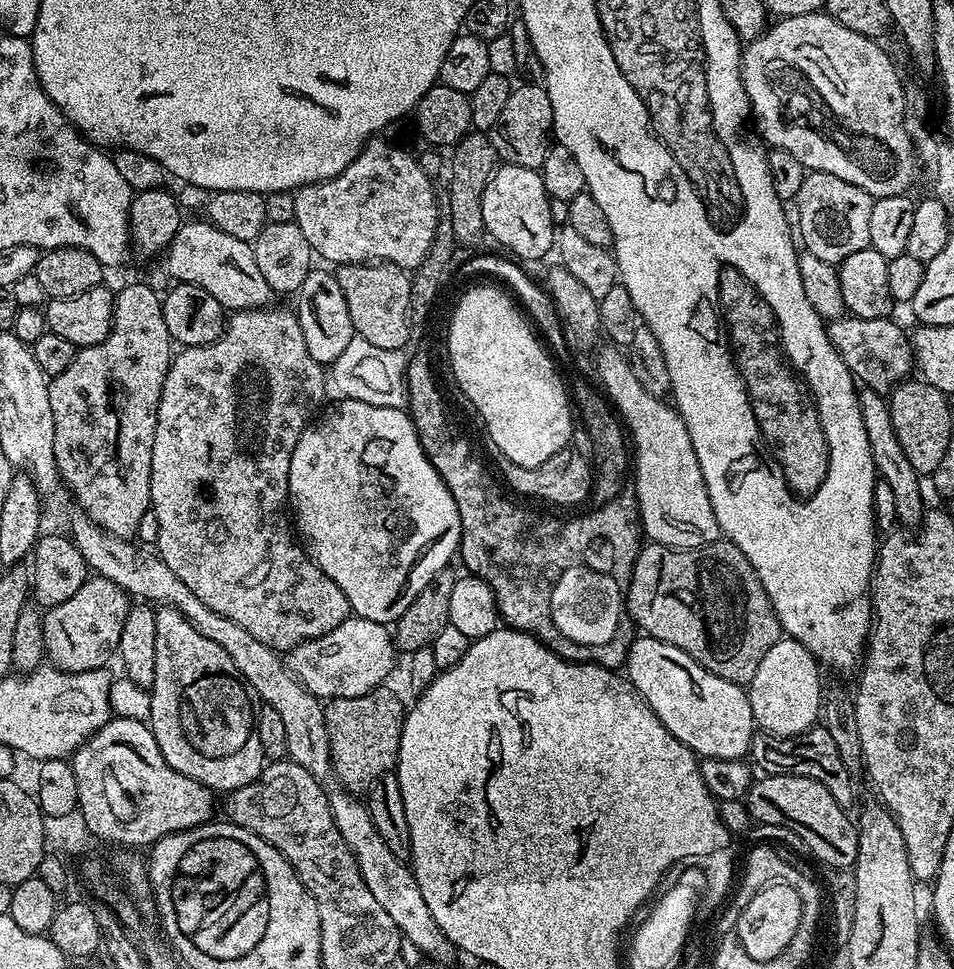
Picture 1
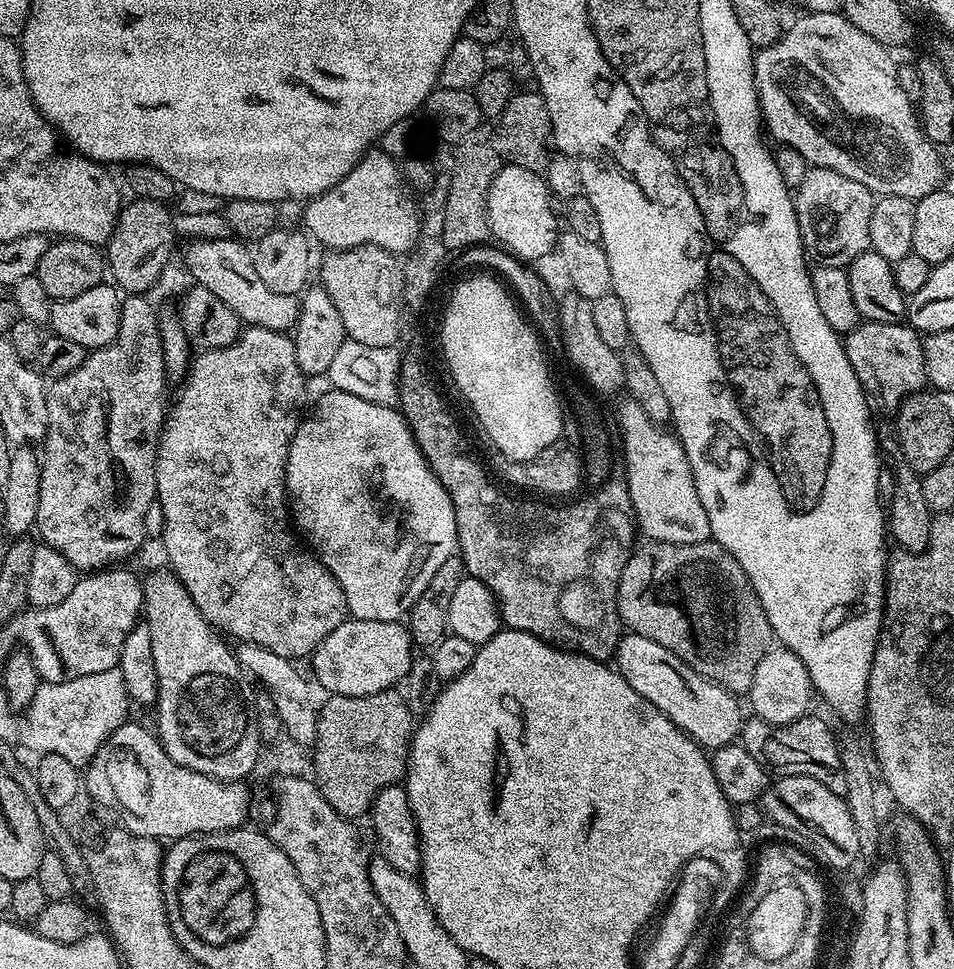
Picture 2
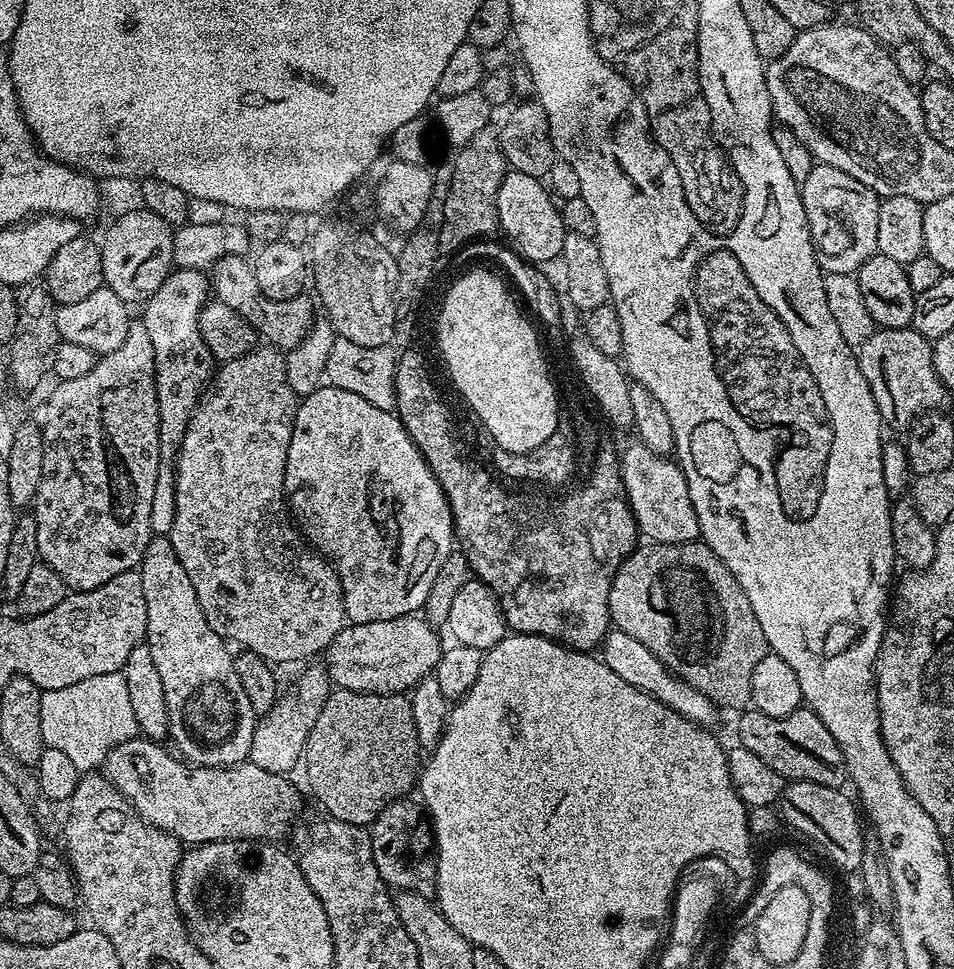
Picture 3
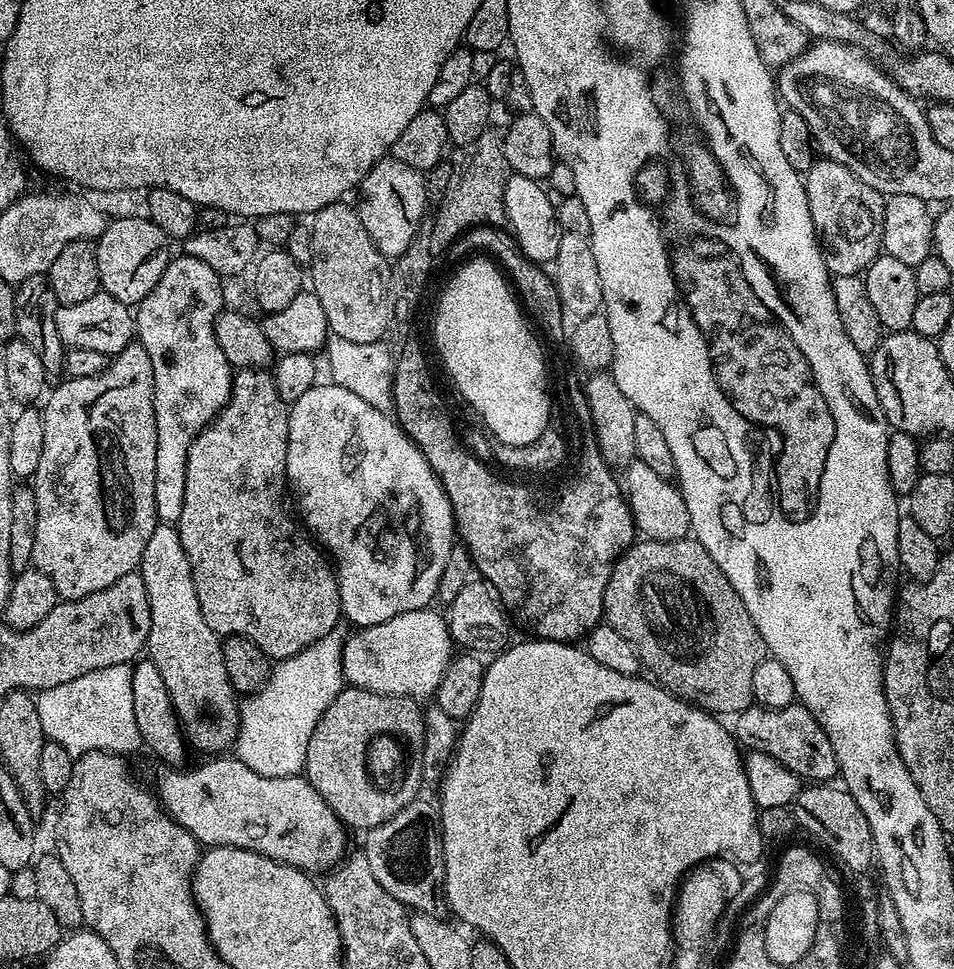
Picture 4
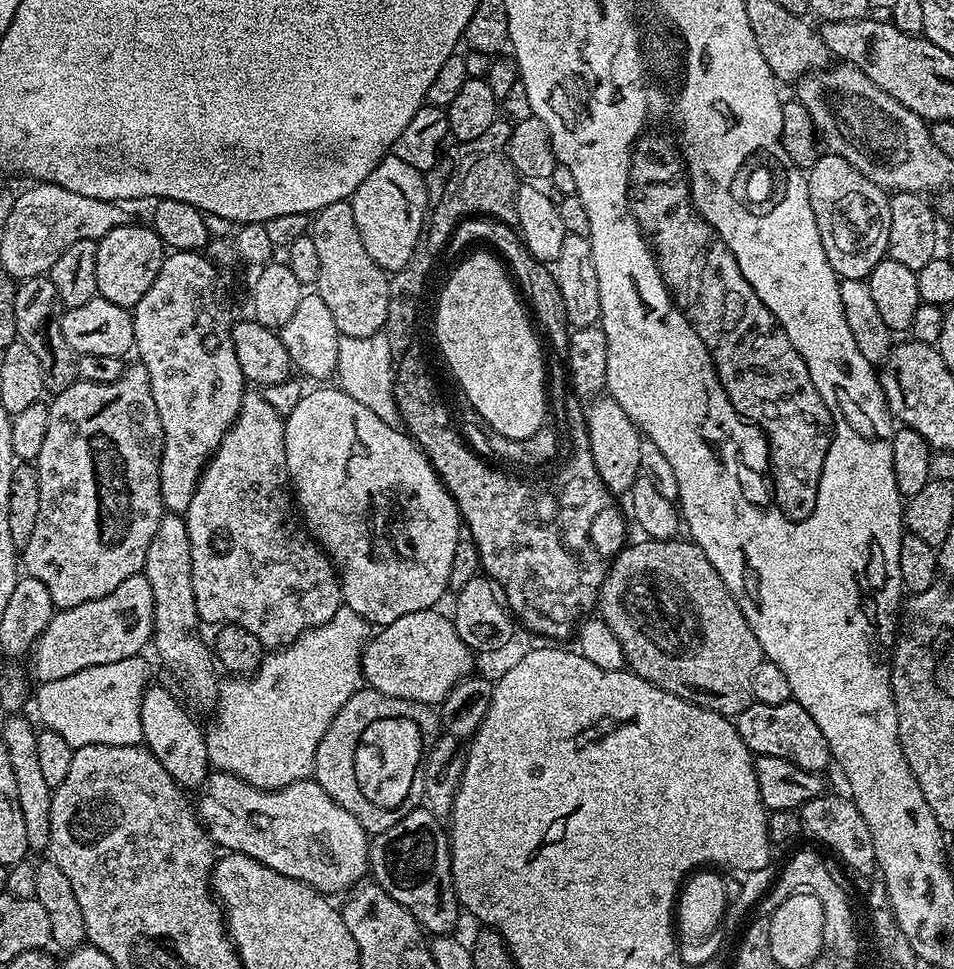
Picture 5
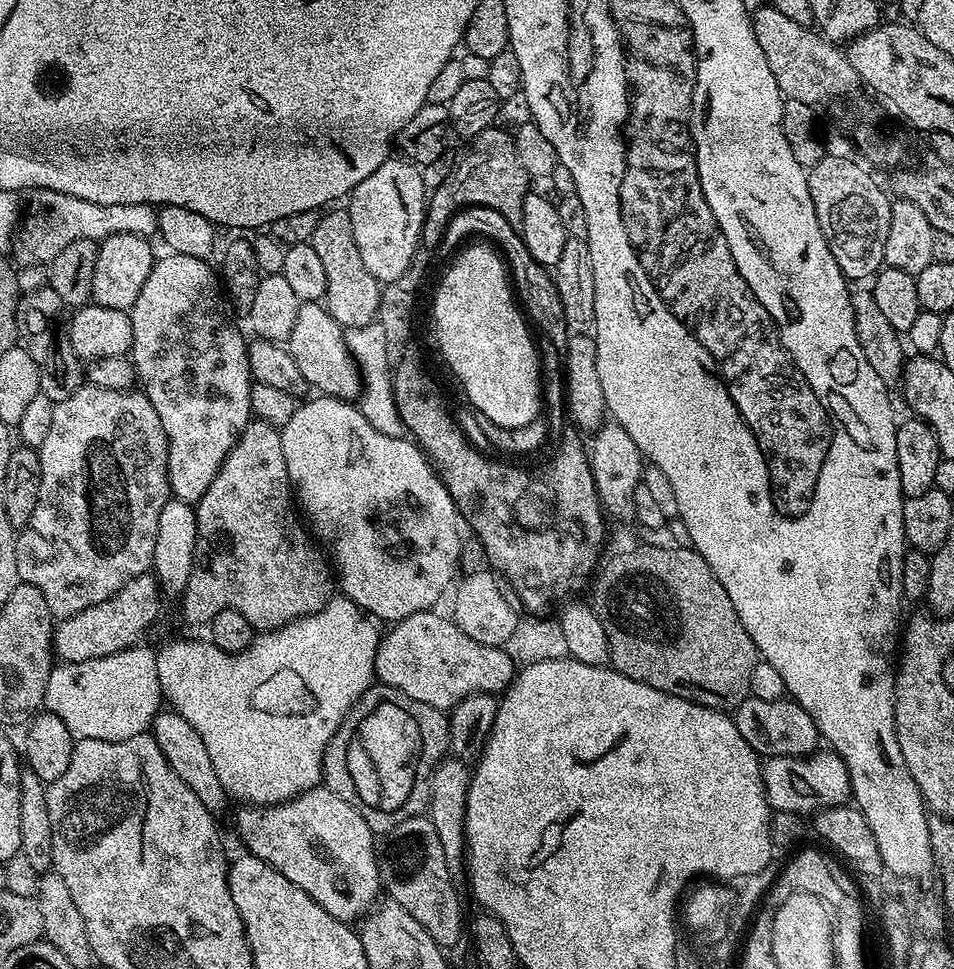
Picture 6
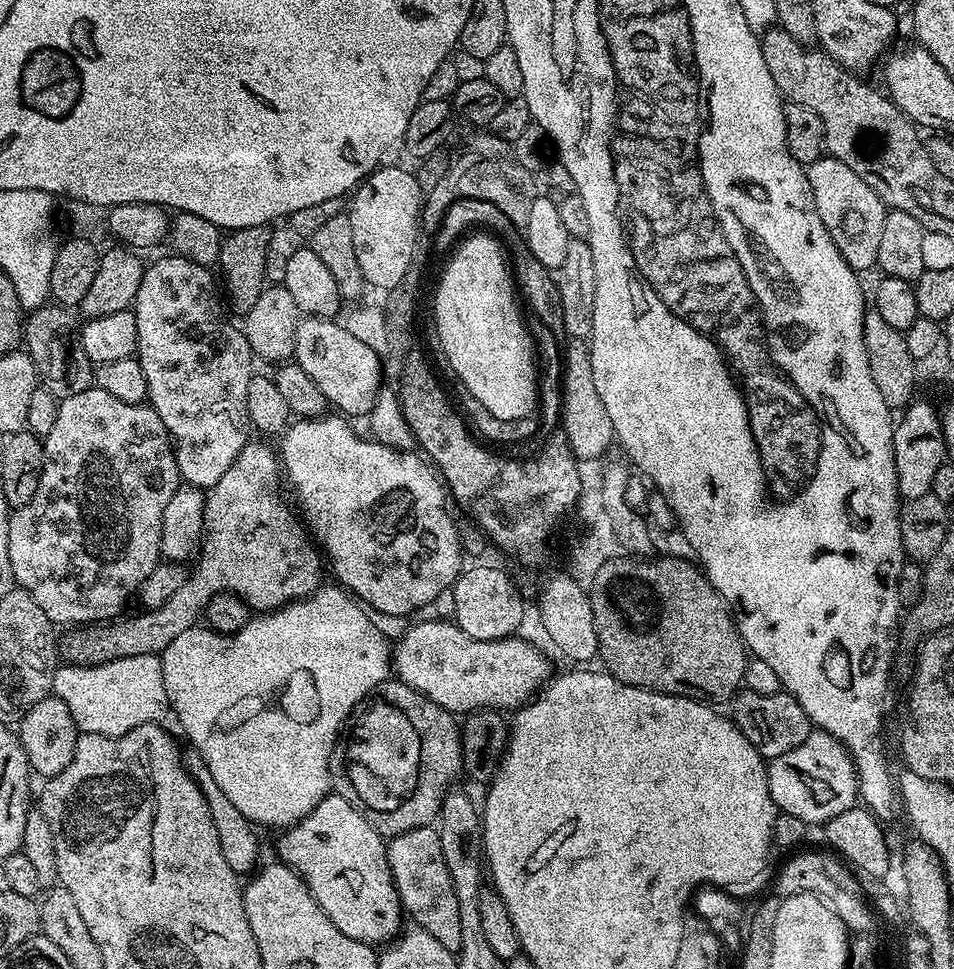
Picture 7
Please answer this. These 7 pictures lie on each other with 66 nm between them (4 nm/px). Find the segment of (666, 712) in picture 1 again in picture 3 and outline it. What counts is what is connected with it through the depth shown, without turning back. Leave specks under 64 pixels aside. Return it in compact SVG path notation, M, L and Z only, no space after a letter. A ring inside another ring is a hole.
M615 630L605 632L598 652L604 664L610 666L610 670L614 670L614 674L618 674L618 678L622 678L625 682L630 682L630 686L658 698L658 702L670 706L670 710L682 714L686 719L708 726L711 725L711 720L718 715L716 705L710 698L706 698L706 694L694 690L694 686L673 676L662 662L658 662L658 658L654 658L654 654L650 654L650 650L646 650L646 646L642 646L642 642L638 642L636 638L630 638L625 632Z

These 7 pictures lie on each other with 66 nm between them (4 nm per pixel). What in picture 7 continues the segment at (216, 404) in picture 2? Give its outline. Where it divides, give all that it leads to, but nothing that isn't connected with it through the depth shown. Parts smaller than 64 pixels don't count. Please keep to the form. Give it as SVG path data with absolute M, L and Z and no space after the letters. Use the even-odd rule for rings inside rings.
M255 442L245 444L238 458L234 458L234 466L218 478L213 488L207 489L204 497L206 527L198 549L200 561L196 569L193 567L189 571L186 582L178 586L175 594L170 594L161 608L141 611L141 616L133 620L73 627L76 628L73 632L59 637L59 655L70 664L101 664L134 654L160 656L178 634L201 623L208 604L218 594L231 592L247 602L256 614L275 612L293 600L312 595L322 584L322 556L305 525L298 516L296 521L295 514L276 493L280 476L282 480L282 464L273 449L271 452L266 445Z

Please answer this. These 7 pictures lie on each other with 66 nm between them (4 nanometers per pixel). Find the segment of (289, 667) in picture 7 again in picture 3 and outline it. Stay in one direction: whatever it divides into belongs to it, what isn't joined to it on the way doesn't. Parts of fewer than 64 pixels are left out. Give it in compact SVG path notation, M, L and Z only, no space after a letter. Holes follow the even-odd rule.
M323 667L308 668L300 676L300 685L293 692L279 697L272 709L259 717L254 730L251 763L262 770L270 770L281 774L291 773L291 768L301 763L304 754L304 743L326 702L330 691L328 673Z

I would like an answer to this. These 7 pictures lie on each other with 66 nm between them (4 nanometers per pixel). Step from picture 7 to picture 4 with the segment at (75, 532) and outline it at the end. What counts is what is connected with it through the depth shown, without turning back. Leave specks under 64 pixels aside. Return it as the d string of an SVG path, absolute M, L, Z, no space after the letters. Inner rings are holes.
M133 342L111 357L108 369L102 374L94 378L68 378L65 381L53 390L52 397L50 392L48 405L42 408L46 438L42 442L42 462L38 462L34 477L37 524L31 561L35 568L50 578L50 582L54 582L54 590L61 601L86 598L86 594L106 590L106 586L118 582L118 578L137 571L142 550L146 550L146 542L150 542L150 534L154 534L158 523L154 510L154 458L158 454L158 430L154 422L154 366L150 366L150 354L146 354L139 342Z

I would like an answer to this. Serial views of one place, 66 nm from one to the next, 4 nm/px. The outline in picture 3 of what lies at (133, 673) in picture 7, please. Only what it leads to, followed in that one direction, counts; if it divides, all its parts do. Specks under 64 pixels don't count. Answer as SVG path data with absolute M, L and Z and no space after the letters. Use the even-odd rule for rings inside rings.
M123 671L94 674L94 678L82 678L82 682L62 686L62 690L41 691L40 717L45 745L67 754L81 774L99 769L114 746L138 736Z

